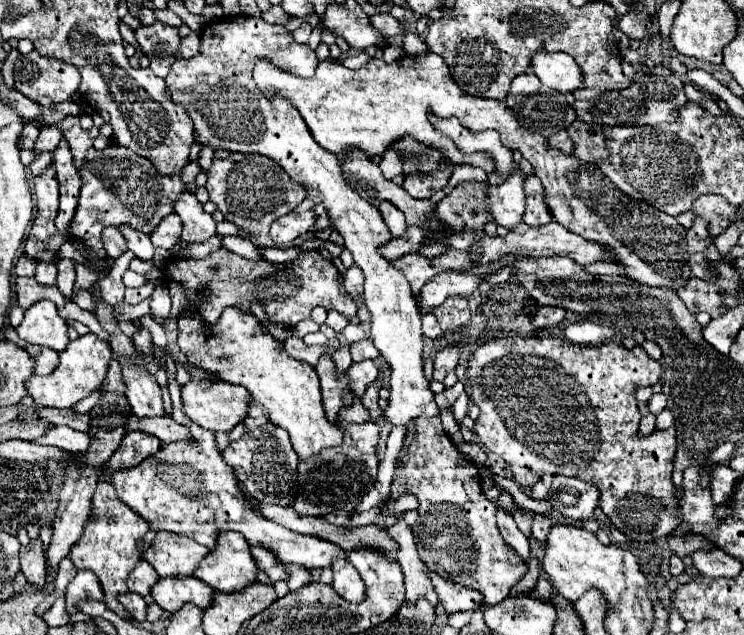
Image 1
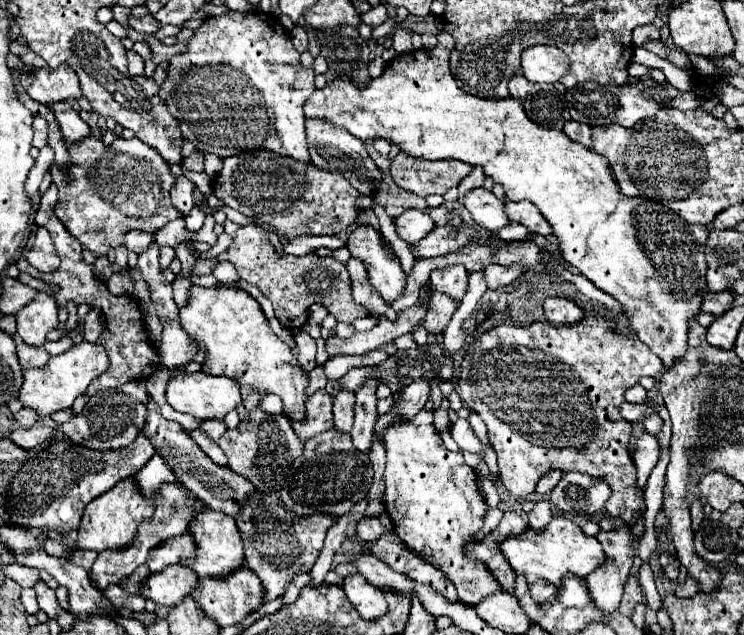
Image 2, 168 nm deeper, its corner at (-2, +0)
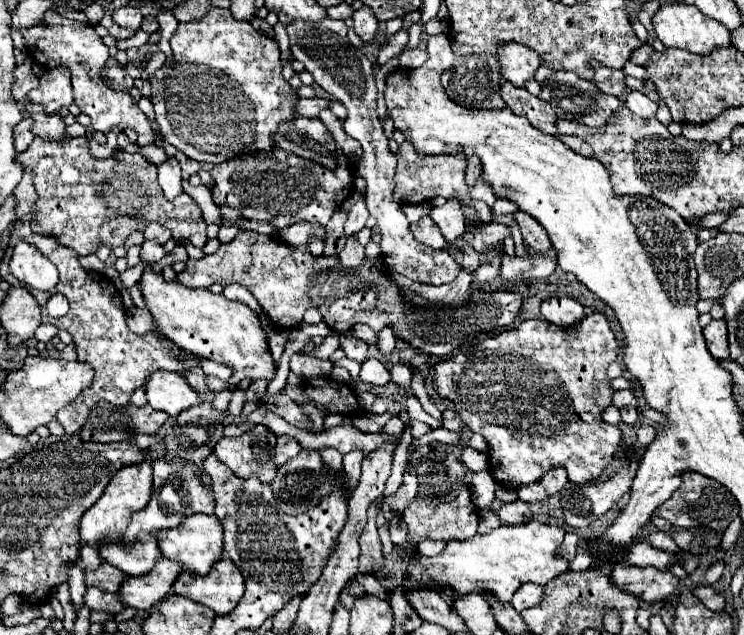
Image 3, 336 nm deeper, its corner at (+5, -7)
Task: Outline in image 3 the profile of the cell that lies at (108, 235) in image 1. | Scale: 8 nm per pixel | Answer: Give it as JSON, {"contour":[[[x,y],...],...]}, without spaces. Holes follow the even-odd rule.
{"contour":[[[145,240],[141,246],[141,262],[149,262],[149,264],[157,264],[159,260],[165,258],[165,248],[155,242],[155,240]]]}

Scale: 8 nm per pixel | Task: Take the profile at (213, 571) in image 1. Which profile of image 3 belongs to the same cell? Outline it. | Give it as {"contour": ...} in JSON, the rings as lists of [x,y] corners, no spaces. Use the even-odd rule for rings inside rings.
{"contour":[[[191,514],[183,518],[179,526],[155,532],[155,538],[163,556],[179,560],[187,570],[195,574],[207,574],[223,554],[223,526],[219,526],[219,518],[207,514]]]}

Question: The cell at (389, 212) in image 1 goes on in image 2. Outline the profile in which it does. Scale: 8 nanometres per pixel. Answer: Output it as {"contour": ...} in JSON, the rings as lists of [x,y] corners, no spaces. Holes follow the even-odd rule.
{"contour":[[[406,209],[398,217],[394,217],[394,225],[398,237],[410,245],[434,229],[434,221],[428,217],[428,213],[422,213],[418,209]]]}

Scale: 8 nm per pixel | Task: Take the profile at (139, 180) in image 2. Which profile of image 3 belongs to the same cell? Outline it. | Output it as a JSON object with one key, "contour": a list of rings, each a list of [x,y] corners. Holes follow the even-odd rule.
{"contour":[[[85,136],[57,142],[35,138],[27,150],[17,154],[17,160],[33,172],[37,202],[33,206],[31,230],[53,236],[79,256],[93,254],[99,244],[107,244],[111,250],[123,246],[131,232],[145,230],[151,222],[169,228],[177,242],[189,240],[197,248],[203,248],[207,242],[199,204],[185,192],[175,200],[167,200],[157,184],[157,166],[141,154],[117,150],[105,160],[95,160],[89,154]]]}

